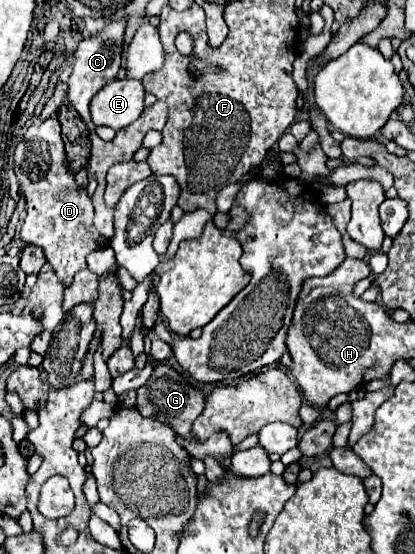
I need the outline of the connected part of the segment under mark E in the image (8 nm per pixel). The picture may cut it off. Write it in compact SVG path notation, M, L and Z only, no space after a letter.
M114 79L100 89L92 103L92 121L96 125L108 125L116 131L136 121L144 109L146 89L138 79Z

